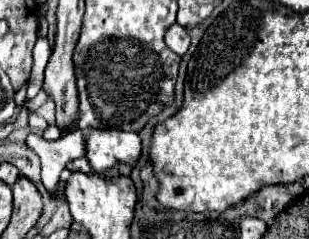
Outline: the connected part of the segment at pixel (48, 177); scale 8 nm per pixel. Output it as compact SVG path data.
M80 129L62 135L58 141L46 141L40 135L28 133L26 145L40 157L42 161L42 183L54 199L54 187L58 183L60 173L72 159L86 157L86 135Z

